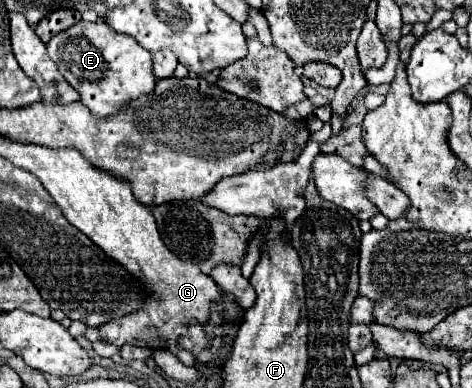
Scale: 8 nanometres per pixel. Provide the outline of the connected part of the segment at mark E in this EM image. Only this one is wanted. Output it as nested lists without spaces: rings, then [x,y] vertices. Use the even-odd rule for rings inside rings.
[[[103,20],[99,22],[77,22],[71,28],[55,34],[47,42],[49,58],[57,64],[65,80],[79,92],[81,102],[91,110],[93,116],[105,118],[121,110],[123,102],[151,94],[155,86],[151,54],[127,34],[115,32]]]

